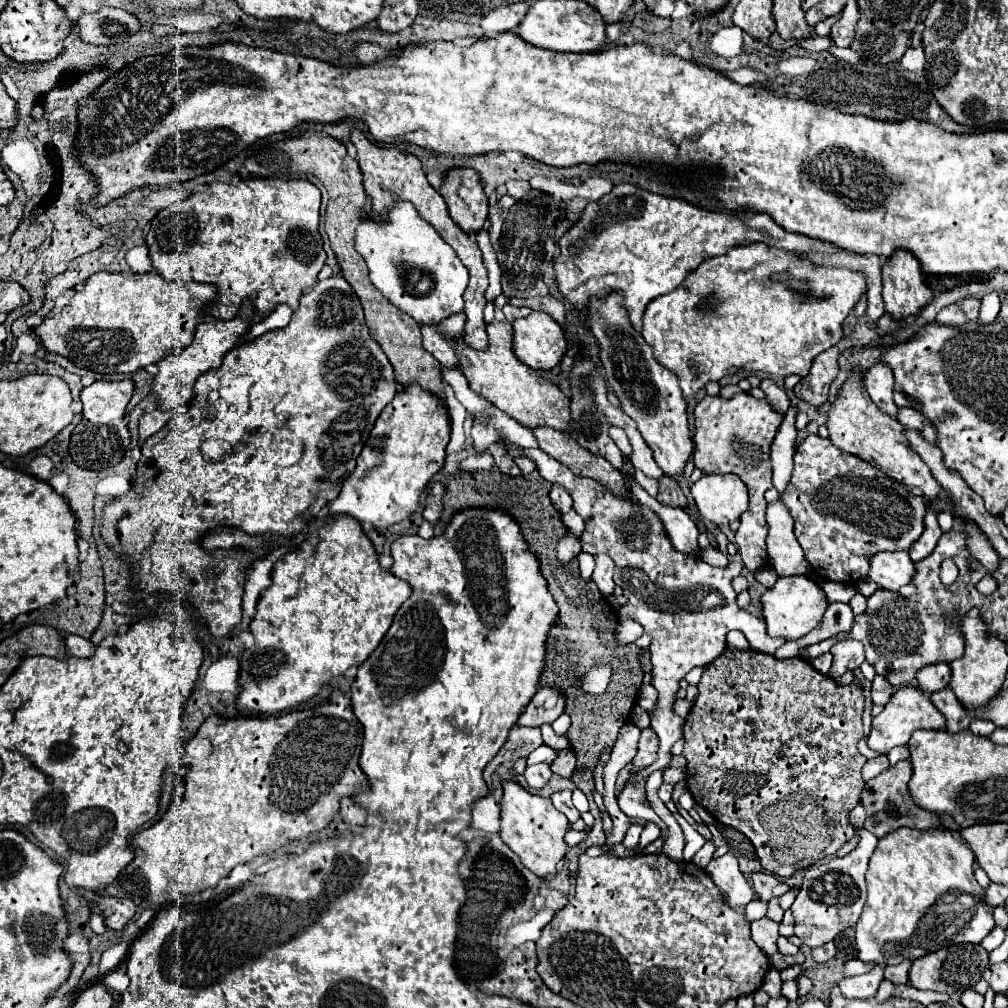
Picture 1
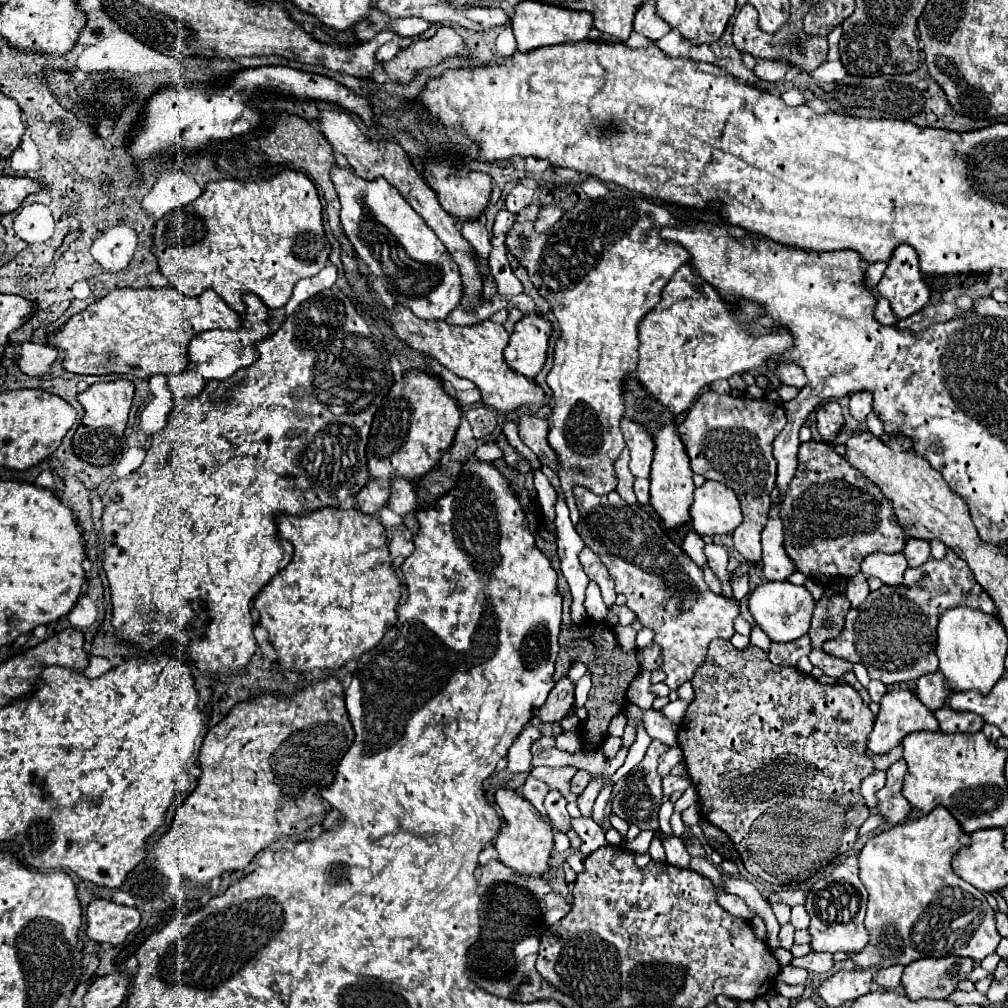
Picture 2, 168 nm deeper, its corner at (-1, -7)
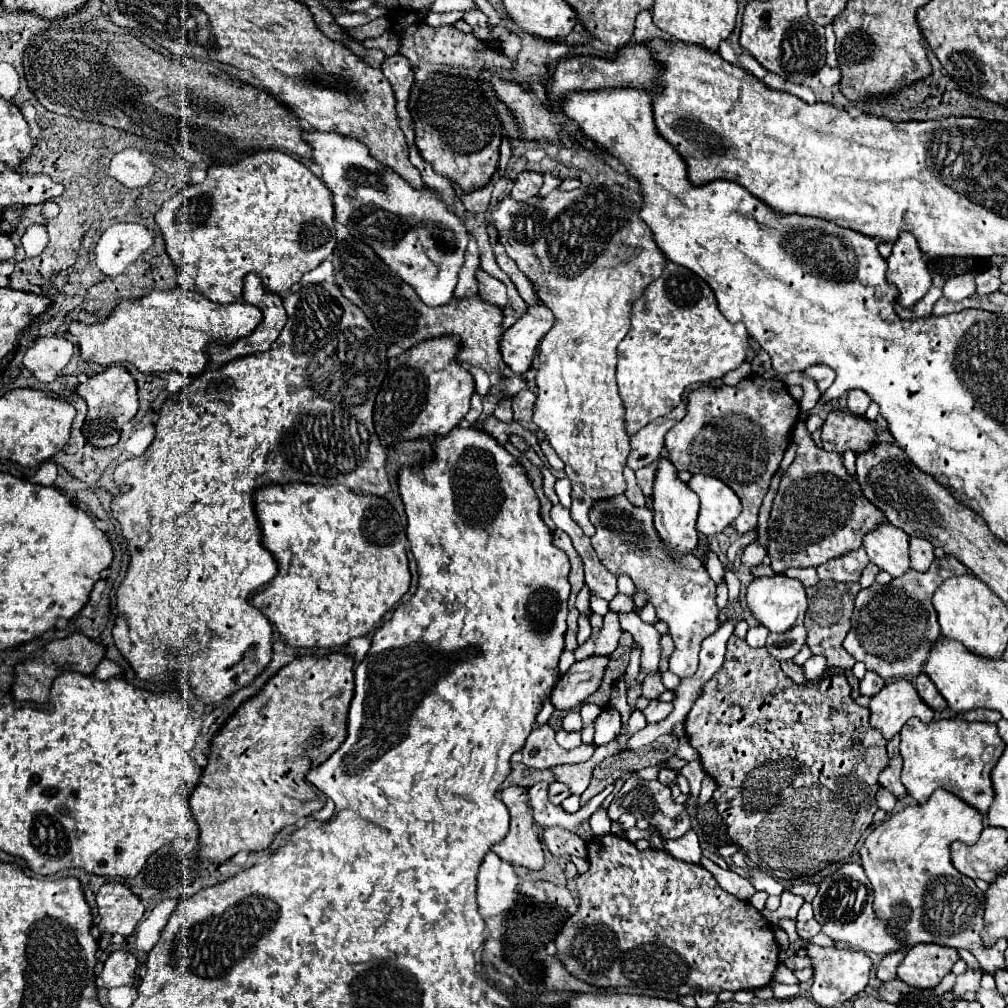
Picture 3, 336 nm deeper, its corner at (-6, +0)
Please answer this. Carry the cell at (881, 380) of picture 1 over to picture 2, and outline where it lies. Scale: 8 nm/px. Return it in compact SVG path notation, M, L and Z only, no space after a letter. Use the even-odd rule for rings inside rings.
M854 392L850 398L850 412L858 422L866 422L866 416L872 412L872 392Z

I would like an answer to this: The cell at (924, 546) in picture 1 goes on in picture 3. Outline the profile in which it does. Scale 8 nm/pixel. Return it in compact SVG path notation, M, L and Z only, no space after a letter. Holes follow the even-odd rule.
M913 537L909 541L909 555L911 555L911 569L925 573L931 565L933 557L933 545L929 545L929 541L921 541L917 537Z

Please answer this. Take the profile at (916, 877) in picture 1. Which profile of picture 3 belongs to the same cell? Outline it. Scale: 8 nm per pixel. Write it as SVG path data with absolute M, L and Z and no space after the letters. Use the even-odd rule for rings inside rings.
M935 789L927 803L905 807L903 811L891 815L879 827L875 827L863 841L859 855L861 855L861 865L875 891L873 909L881 919L889 923L889 933L901 933L901 941L905 941L905 947L917 943L937 943L955 949L965 947L977 957L985 973L995 975L999 969L1005 969L1003 951L1007 947L1007 941L997 941L997 945L991 945L989 949L981 945L979 933L983 929L981 909L985 909L985 895L975 885L973 879L961 875L953 867L949 857L949 843L960 841L966 845L973 845L979 839L981 831L983 831L983 815L975 807L971 807L969 803L965 803L963 799L959 799L957 795L945 789Z

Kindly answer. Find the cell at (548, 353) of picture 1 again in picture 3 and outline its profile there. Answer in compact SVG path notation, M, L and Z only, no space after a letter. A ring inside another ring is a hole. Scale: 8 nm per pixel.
M535 305L527 307L525 315L517 319L517 323L511 325L507 331L503 331L499 351L513 373L521 375L531 367L537 345L543 335L553 327L553 323L553 313L549 313L549 309L545 309L543 305Z

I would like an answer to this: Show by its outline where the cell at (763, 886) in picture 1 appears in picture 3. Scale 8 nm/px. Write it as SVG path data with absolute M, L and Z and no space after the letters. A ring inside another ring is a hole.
M801 883L801 885L795 885L795 887L789 887L789 891L801 895L805 901L811 903L813 897L817 895L817 885L813 885L813 883Z

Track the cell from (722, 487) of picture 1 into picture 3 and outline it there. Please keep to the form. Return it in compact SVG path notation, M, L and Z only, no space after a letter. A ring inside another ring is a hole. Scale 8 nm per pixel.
M693 475L687 487L699 495L701 509L697 517L697 531L703 535L719 535L741 513L739 497L715 477Z

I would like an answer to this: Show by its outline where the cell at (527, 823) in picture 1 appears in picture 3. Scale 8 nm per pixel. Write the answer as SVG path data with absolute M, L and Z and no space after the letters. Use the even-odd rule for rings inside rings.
M507 787L501 791L501 801L507 805L511 821L505 839L491 847L495 855L511 865L519 865L531 871L543 867L543 847L539 841L539 829L533 821L533 811L527 803L525 787Z

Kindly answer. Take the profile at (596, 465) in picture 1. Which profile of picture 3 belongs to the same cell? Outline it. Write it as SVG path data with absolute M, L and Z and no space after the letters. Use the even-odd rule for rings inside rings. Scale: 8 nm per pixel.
M529 389L519 391L511 401L511 409L513 409L513 419L517 423L521 423L525 429L537 431L537 425L533 425L533 419L531 419L533 401L535 401L535 393L531 393Z

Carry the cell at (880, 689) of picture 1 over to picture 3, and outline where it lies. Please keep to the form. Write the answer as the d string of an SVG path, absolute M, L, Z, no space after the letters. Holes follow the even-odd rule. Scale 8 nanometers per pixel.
M865 673L865 677L859 681L859 691L861 695L873 697L873 693L877 693L885 683L881 681L881 677L877 677L877 673Z

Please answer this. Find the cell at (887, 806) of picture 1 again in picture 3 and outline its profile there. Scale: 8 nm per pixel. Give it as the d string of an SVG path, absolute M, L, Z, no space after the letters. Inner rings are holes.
M895 755L889 761L889 765L883 769L883 773L879 775L879 783L881 783L881 787L889 789L895 797L901 799L907 791L905 791L901 779L899 779L899 773L901 773L901 755Z

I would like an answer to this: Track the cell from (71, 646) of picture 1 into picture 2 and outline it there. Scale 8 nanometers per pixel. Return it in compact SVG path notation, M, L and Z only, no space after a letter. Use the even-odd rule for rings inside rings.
M90 656L90 664L84 670L84 676L86 678L98 678L98 676L106 674L110 668L112 668L112 664L106 658L102 658L102 656Z

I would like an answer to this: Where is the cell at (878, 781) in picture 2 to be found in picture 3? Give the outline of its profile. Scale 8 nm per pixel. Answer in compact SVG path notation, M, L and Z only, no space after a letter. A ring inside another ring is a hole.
M879 789L879 793L877 793L877 803L879 803L879 807L883 809L883 811L887 811L887 813L891 813L893 811L893 807L895 807L895 803L897 803L897 797L893 795L893 793L889 793L887 789Z

